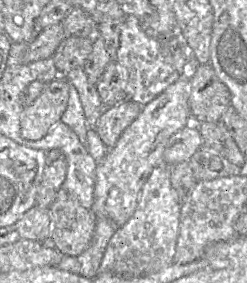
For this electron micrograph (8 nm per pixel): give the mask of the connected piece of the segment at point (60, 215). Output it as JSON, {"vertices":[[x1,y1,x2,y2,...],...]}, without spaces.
{"vertices":[[62,187,48,209,51,219,49,239,53,247,63,255,80,255,89,246,95,230,96,216,92,210,83,207,75,197]]}

